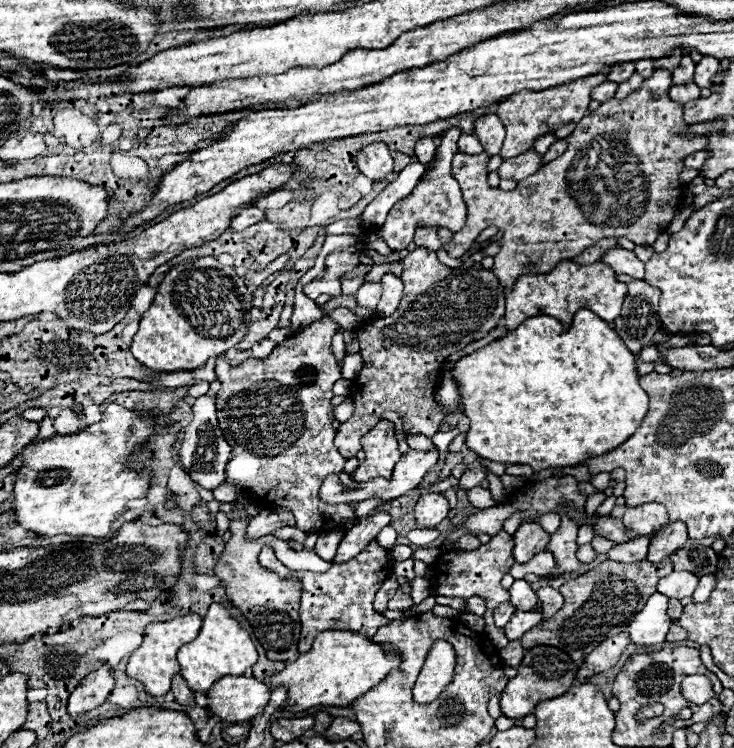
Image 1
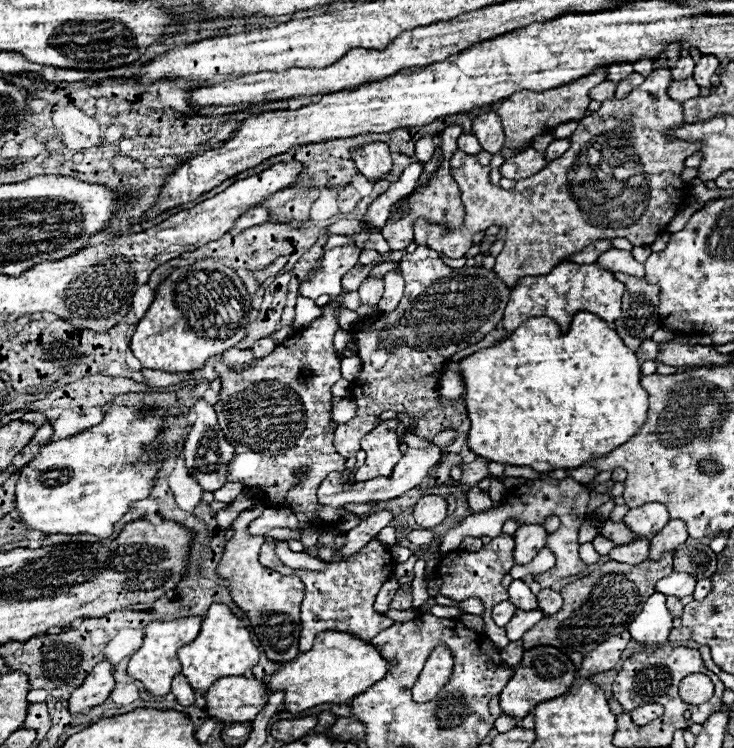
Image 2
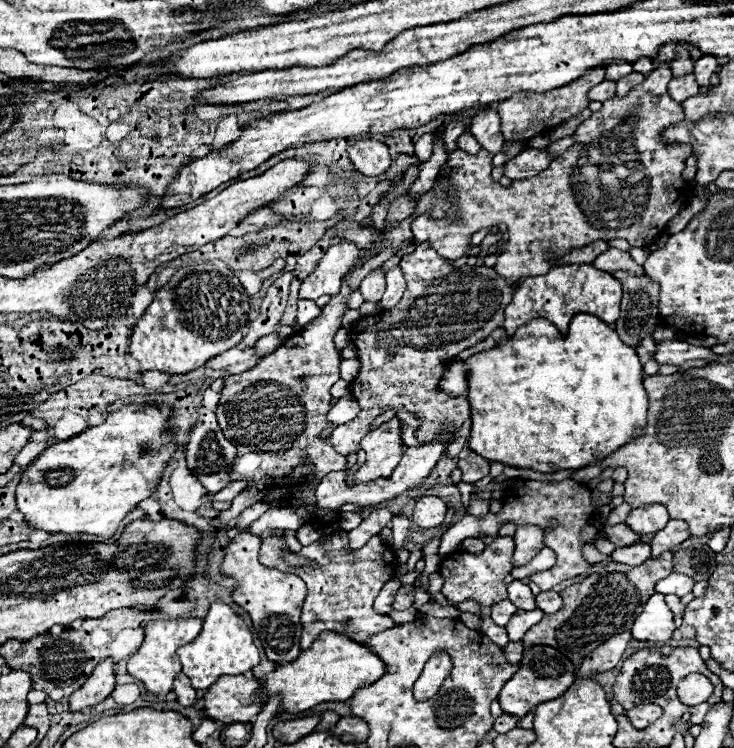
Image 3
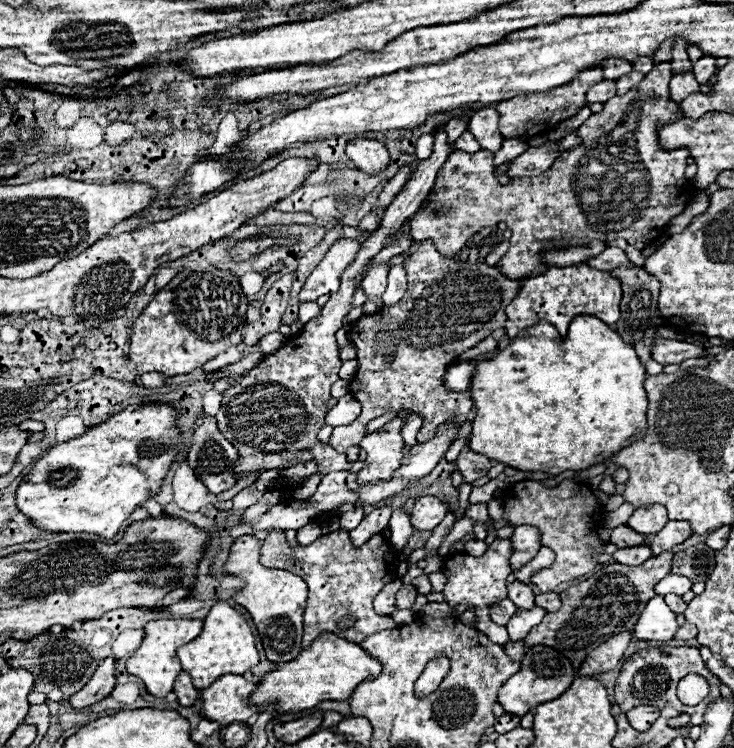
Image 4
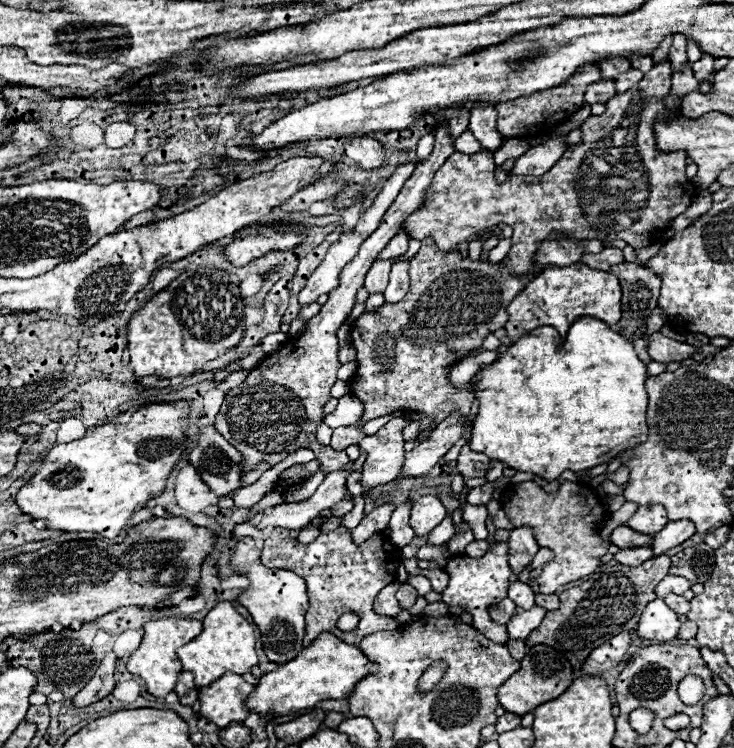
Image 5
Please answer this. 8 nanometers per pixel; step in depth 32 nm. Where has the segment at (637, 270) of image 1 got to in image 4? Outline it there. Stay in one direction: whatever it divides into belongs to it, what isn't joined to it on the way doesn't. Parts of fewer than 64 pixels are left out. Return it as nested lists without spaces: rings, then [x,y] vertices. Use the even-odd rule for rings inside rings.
[[[606,248],[600,256],[594,256],[592,260],[588,260],[588,264],[590,264],[592,268],[604,270],[604,272],[610,272],[610,270],[620,268],[620,266],[626,266],[626,268],[628,268],[628,266],[630,266],[630,268],[638,268],[638,266],[634,266],[634,264],[628,260],[626,252],[620,250],[620,248]]]

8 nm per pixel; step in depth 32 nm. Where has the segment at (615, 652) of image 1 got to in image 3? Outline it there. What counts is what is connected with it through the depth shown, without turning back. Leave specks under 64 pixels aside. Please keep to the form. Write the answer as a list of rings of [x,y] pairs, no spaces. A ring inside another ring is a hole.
[[[622,632],[622,634],[616,634],[616,636],[608,638],[604,644],[600,644],[594,652],[590,652],[582,660],[578,676],[580,678],[590,678],[594,674],[608,672],[608,670],[616,668],[620,658],[622,658],[622,652],[626,650],[626,644],[630,642],[630,638],[632,638],[630,632]]]

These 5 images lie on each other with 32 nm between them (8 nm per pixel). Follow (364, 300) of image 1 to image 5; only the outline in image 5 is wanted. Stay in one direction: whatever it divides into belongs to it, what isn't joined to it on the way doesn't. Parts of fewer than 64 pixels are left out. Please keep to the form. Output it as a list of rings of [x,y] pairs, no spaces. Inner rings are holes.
[[[390,260],[374,262],[372,264],[372,268],[366,272],[366,278],[364,278],[364,288],[368,290],[368,294],[380,294],[380,292],[384,292],[386,284],[388,284],[390,266],[392,266]]]

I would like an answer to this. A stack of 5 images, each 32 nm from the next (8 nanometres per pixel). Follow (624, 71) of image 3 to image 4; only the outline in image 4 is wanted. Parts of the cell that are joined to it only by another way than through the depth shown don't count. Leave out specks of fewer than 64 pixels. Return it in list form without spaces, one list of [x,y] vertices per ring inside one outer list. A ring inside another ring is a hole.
[[[604,60],[602,68],[606,80],[618,80],[620,76],[632,72],[632,64],[628,64],[626,60]]]

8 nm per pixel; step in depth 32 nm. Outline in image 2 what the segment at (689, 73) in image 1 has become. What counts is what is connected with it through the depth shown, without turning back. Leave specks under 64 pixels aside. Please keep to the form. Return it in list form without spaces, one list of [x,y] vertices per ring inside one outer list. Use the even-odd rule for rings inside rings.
[[[680,48],[680,52],[682,52],[684,58],[680,58],[678,64],[672,68],[672,78],[674,78],[674,80],[686,80],[686,78],[690,78],[692,72],[694,72],[694,60],[688,56],[688,50]]]

